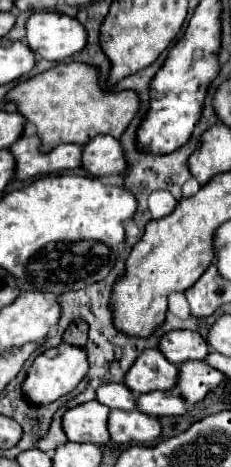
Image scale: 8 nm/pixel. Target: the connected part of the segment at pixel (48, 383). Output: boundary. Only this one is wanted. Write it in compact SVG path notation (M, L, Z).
M60 343L58 347L50 347L46 353L38 355L28 371L26 381L22 383L24 395L28 397L30 403L36 405L48 405L62 395L70 393L88 373L88 353L84 347L74 347L68 343Z

